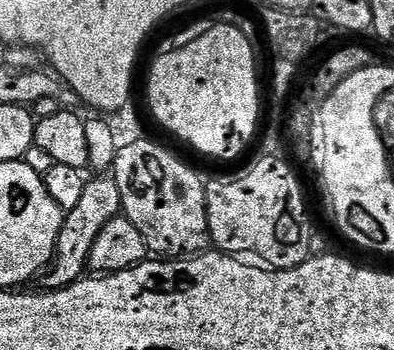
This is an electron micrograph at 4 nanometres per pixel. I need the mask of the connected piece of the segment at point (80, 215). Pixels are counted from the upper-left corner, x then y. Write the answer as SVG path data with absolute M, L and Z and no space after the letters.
M111 176L92 177L87 179L78 204L65 213L54 261L47 271L47 274L49 273L48 284L46 284L48 290L61 290L67 286L73 286L75 282L79 282L81 278L85 277L90 252L94 248L94 240L98 240L102 228L106 228L106 224L110 224L110 220L121 217L122 192L118 192L115 178Z

